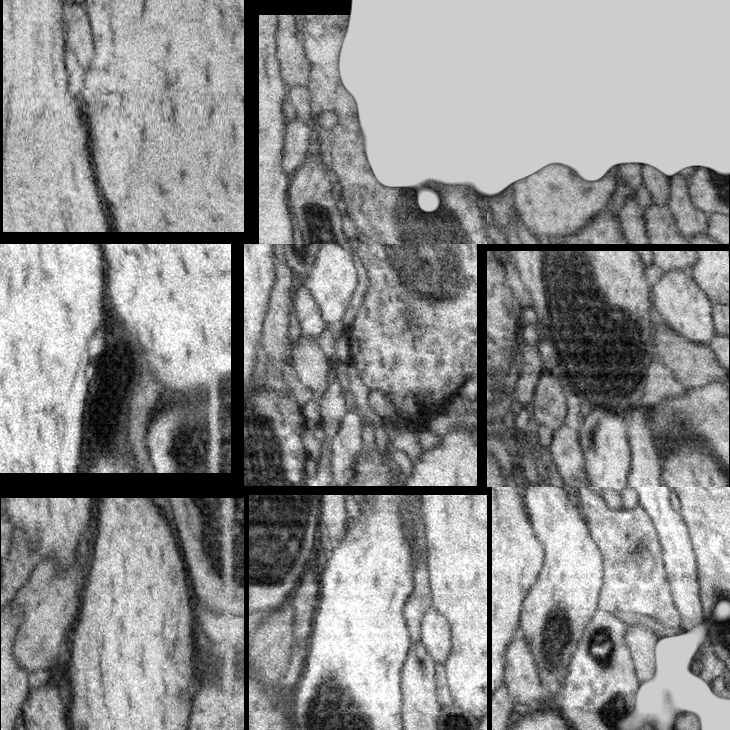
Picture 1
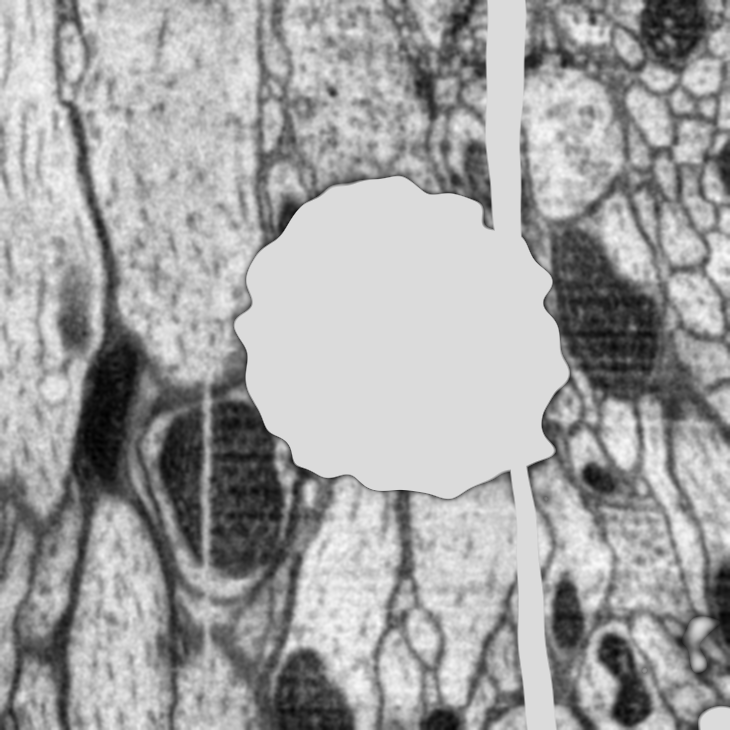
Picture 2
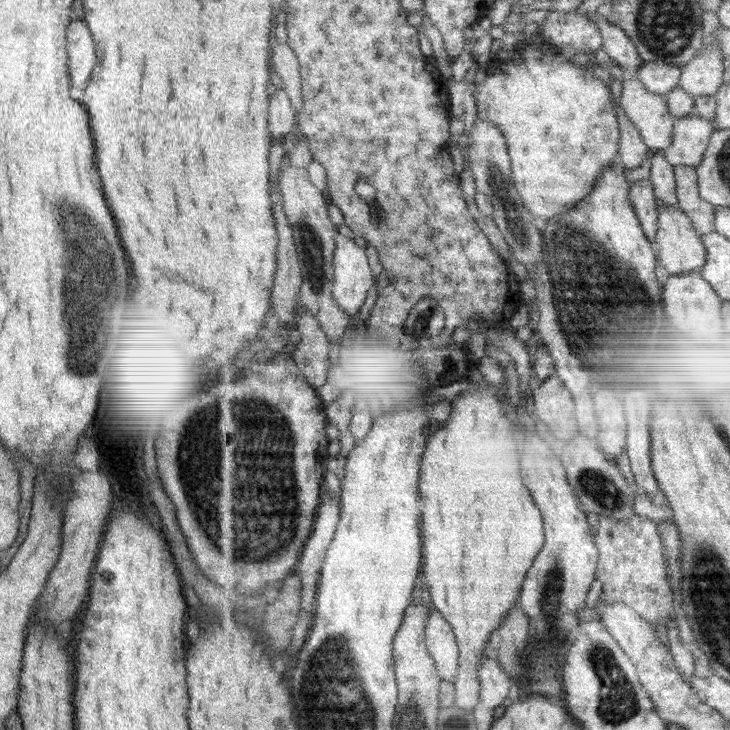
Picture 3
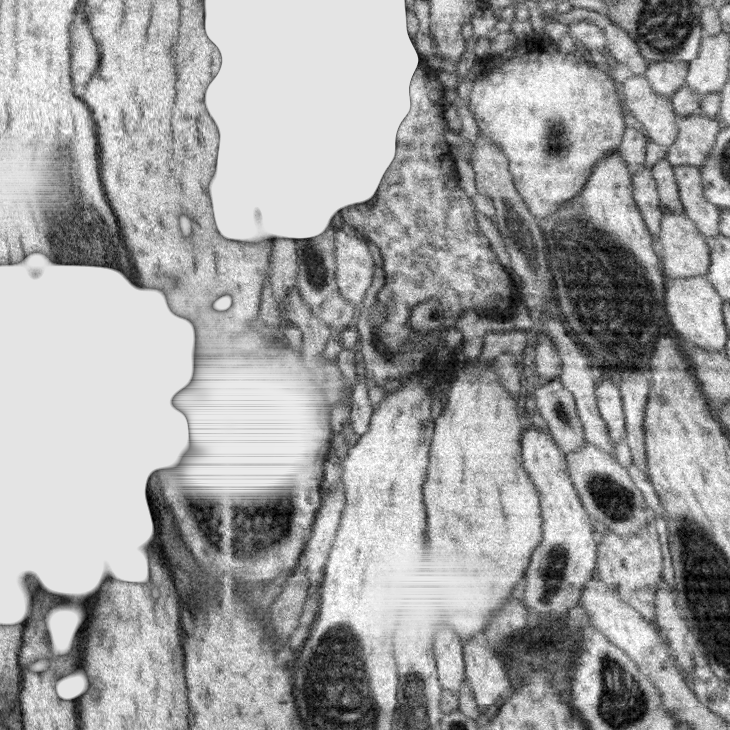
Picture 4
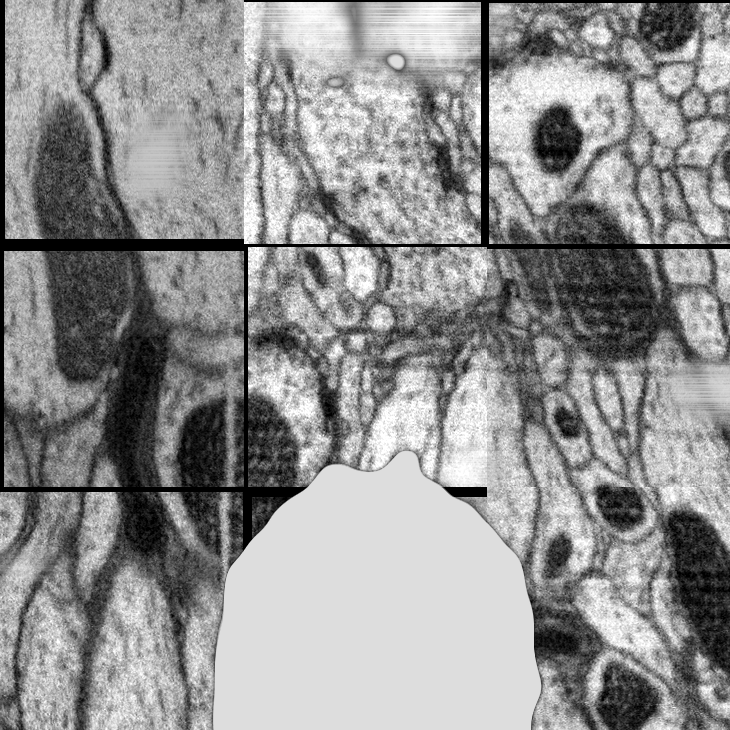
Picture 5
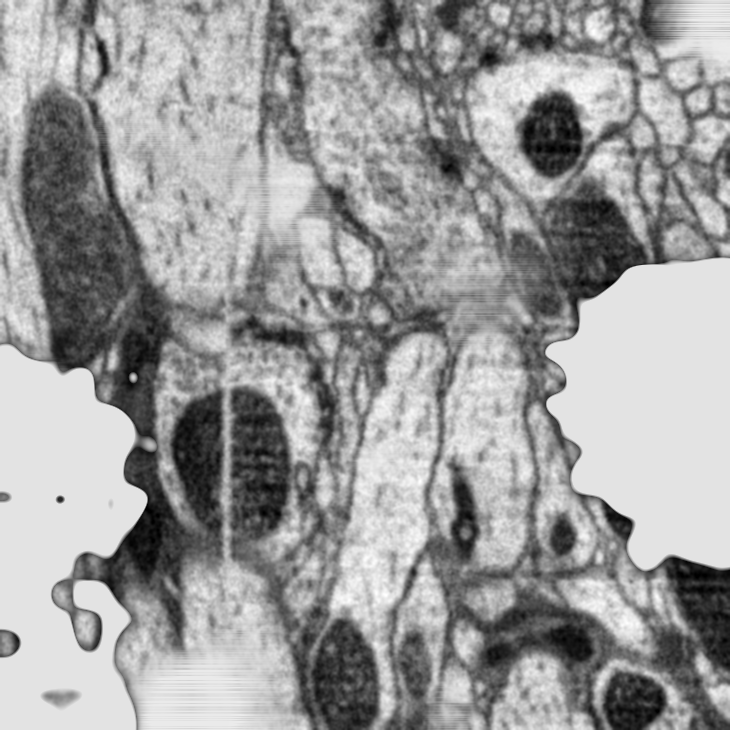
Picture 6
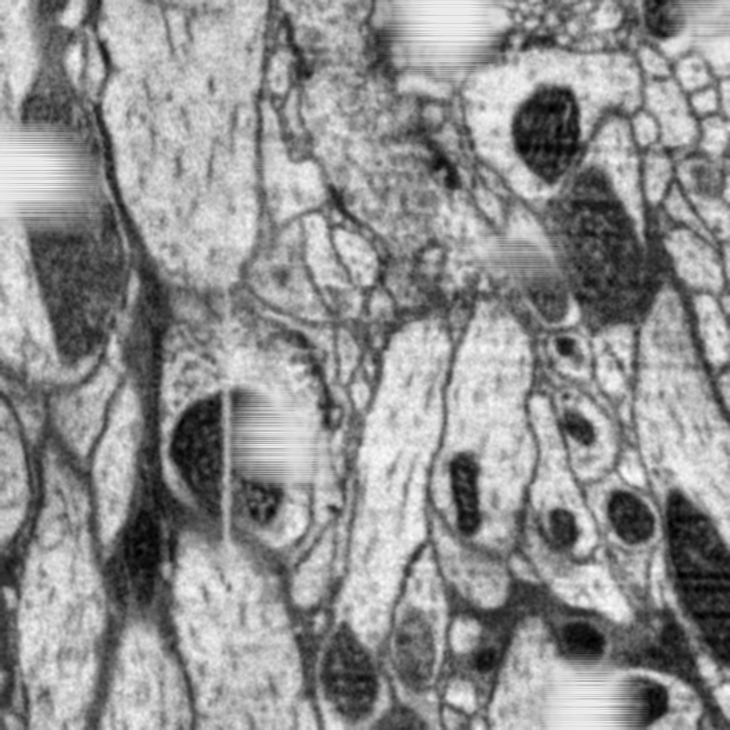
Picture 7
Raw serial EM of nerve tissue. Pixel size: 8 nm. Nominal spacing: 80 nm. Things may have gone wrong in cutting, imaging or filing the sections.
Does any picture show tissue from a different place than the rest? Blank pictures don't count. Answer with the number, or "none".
none

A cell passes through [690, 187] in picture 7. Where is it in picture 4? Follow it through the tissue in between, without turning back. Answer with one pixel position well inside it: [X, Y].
[691, 186]

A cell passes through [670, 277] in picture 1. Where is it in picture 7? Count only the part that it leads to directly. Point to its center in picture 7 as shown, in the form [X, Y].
[718, 340]

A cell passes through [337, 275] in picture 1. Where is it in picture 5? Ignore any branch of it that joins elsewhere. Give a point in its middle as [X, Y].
[362, 266]

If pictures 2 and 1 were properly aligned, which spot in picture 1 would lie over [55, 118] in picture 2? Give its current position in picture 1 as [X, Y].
[66, 106]

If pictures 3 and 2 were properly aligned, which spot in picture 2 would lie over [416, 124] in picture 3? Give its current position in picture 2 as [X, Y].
[399, 125]

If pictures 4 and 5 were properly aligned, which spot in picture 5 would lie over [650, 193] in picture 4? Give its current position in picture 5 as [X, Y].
[652, 195]

